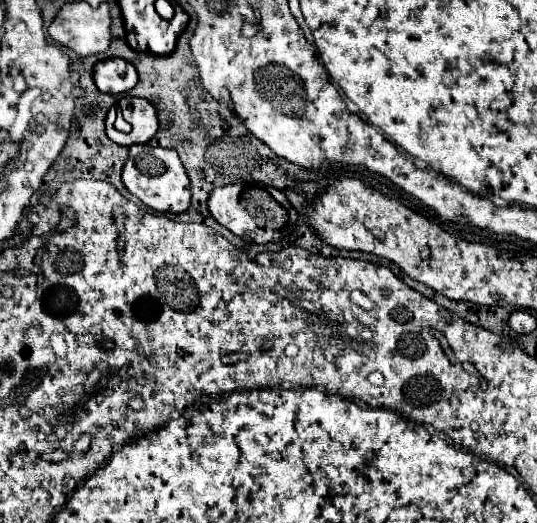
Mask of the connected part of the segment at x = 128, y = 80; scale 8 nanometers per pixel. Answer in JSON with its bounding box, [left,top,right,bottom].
[93,58,137,96]

